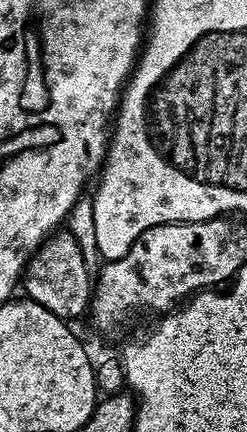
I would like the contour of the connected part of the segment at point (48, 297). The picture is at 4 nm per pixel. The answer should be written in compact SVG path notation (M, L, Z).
M57 230L36 249L28 260L22 277L22 292L29 300L46 306L55 316L75 322L80 315L89 311L94 291L93 273L88 273L88 260L84 248L76 241L72 232Z

